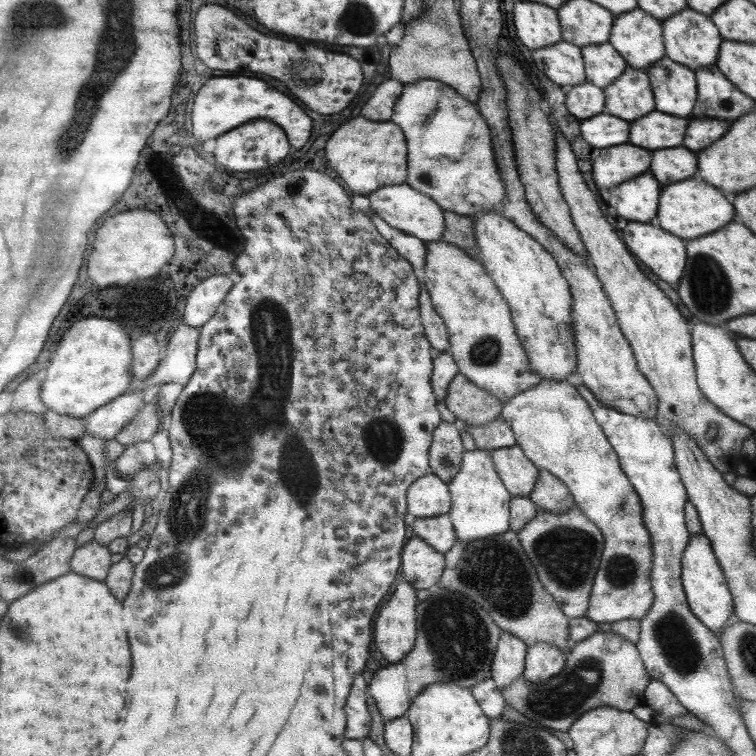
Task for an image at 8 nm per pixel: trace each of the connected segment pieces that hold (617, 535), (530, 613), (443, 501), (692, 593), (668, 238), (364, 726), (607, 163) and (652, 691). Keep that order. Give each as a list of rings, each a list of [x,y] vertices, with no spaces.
[[[543,379],[535,387],[522,391],[503,403],[503,419],[511,424],[518,445],[535,463],[536,468],[551,472],[559,477],[575,497],[575,506],[603,531],[605,543],[602,562],[595,577],[594,590],[591,592],[590,606],[586,618],[599,622],[615,623],[617,620],[640,620],[652,606],[654,593],[650,574],[652,574],[652,547],[650,533],[644,526],[643,503],[634,485],[628,480],[619,461],[614,446],[607,440],[602,426],[595,419],[587,400],[578,388],[567,380]]]
[[[511,528],[499,535],[473,540],[467,543],[456,542],[450,551],[443,553],[446,559],[446,568],[438,583],[439,587],[458,590],[464,596],[476,601],[480,608],[486,609],[495,619],[502,632],[510,632],[512,636],[518,636],[529,647],[545,642],[554,644],[560,650],[571,650],[576,642],[571,640],[570,619],[559,607],[555,597],[544,588],[536,573],[535,565],[531,563],[527,553],[524,552],[519,533]]]
[[[435,473],[416,480],[408,489],[408,512],[418,519],[449,513],[453,502],[450,484]]]
[[[693,534],[683,554],[683,587],[691,611],[717,636],[730,625],[735,614],[734,597],[731,595],[727,576],[719,564],[711,541],[701,534]]]
[[[630,221],[622,231],[628,248],[646,264],[660,280],[678,284],[686,268],[686,247],[678,236],[648,222]]]
[[[352,688],[348,695],[346,713],[348,715],[347,737],[352,740],[363,740],[368,737],[372,712],[368,709],[368,701],[360,688]]]
[[[630,144],[595,150],[593,179],[596,186],[611,189],[650,170],[650,152]]]
[[[651,679],[651,683],[646,688],[644,704],[650,706],[657,714],[657,717],[667,723],[673,722],[677,716],[687,714],[687,708],[680,704],[679,699],[664,684],[663,681]]]

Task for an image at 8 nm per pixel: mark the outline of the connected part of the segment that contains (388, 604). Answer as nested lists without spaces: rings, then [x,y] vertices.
[[[402,580],[380,609],[375,641],[378,650],[390,663],[400,662],[414,648],[418,636],[416,606],[418,598],[414,586]]]

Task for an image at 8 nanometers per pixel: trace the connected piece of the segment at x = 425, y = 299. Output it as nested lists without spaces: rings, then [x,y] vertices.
[[[420,288],[420,319],[426,330],[426,338],[439,353],[447,352],[451,346],[450,334],[448,333],[446,322],[439,316],[435,309],[431,294],[426,288]]]

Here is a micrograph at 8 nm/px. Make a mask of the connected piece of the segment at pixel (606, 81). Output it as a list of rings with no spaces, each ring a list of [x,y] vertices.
[[[609,42],[583,47],[582,53],[586,62],[587,82],[601,89],[610,87],[627,70],[627,61]]]

